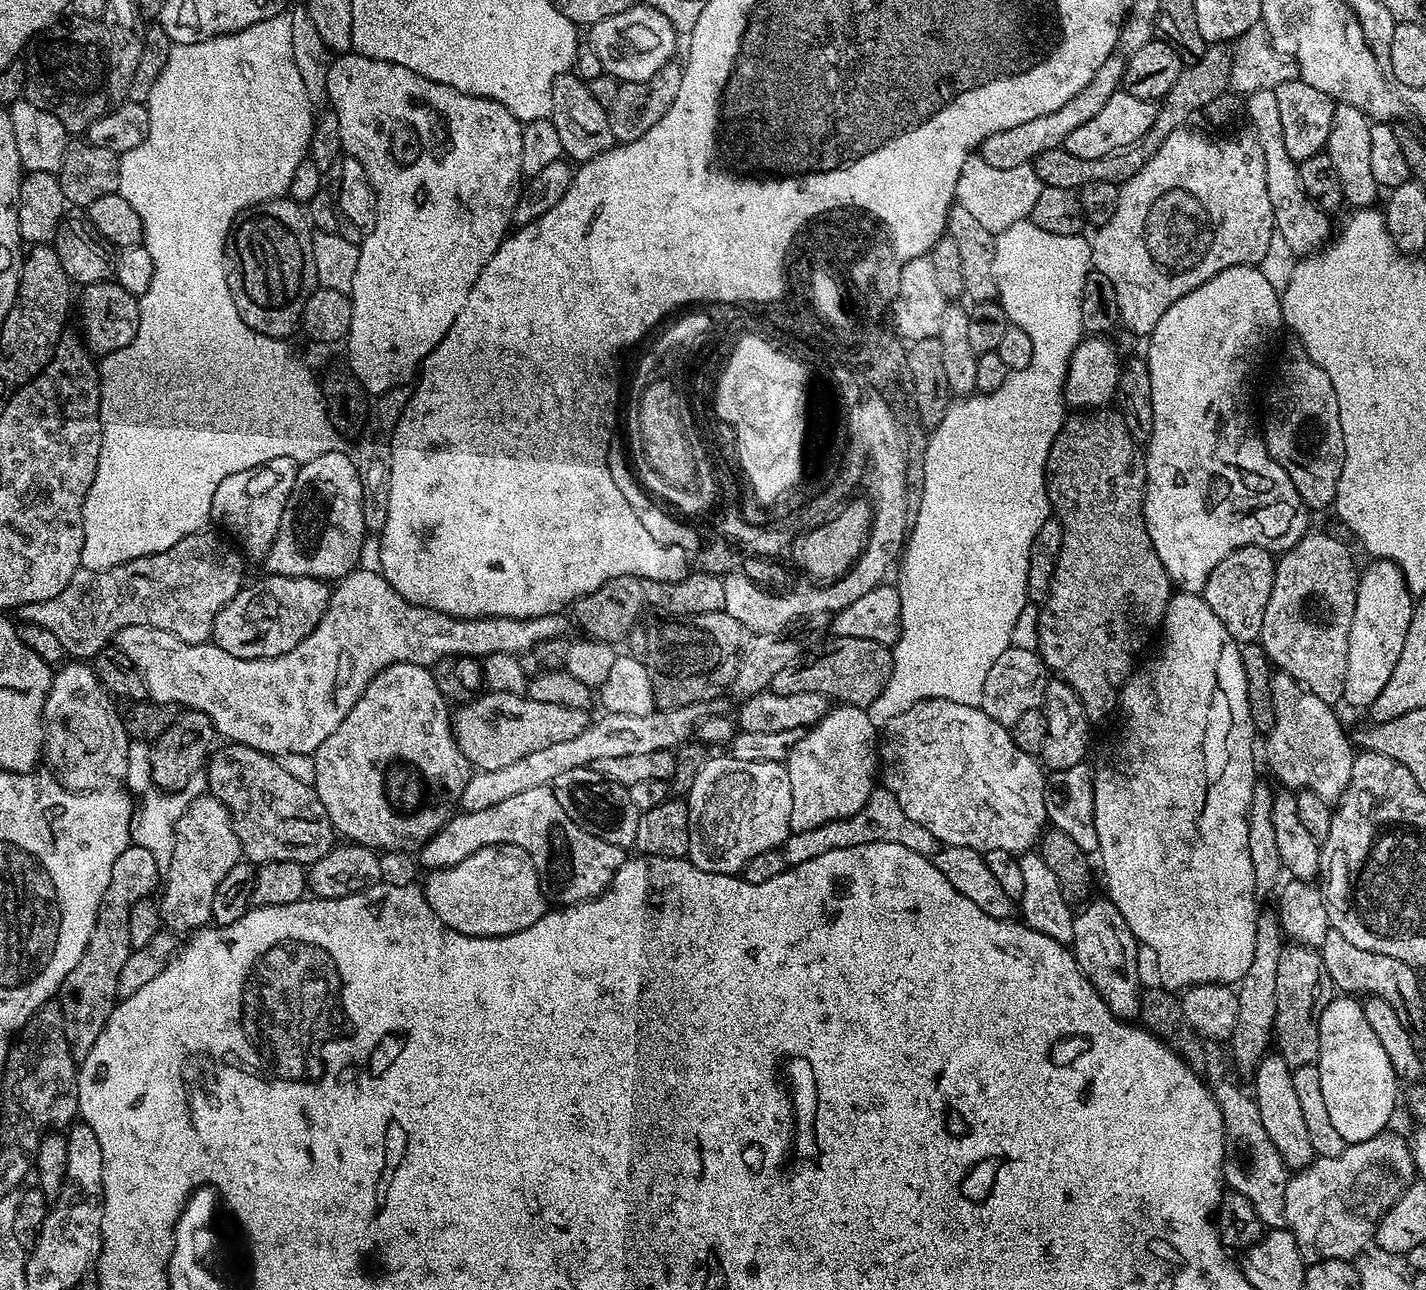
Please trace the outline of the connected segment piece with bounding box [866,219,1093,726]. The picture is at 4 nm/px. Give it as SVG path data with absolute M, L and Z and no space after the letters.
M1031 219L1019 220L1014 223L1013 226L1006 227L1000 233L995 235L995 254L994 254L994 276L996 282L996 293L998 302L1003 306L1005 314L1008 316L1009 323L1015 327L1020 328L1029 335L1030 342L1033 344L1033 355L1030 357L1030 363L1028 366L1023 367L1022 370L1009 372L1006 380L1002 382L1002 386L998 386L998 390L993 392L986 392L983 394L973 394L957 399L955 402L949 403L946 414L942 418L942 422L938 422L938 426L931 429L928 437L928 445L924 451L924 485L922 486L922 494L918 497L918 504L920 509L915 509L914 519L910 524L910 531L906 536L906 543L902 553L902 559L898 564L898 572L900 568L900 581L898 581L898 587L900 589L900 639L895 644L891 645L892 649L892 673L890 674L890 682L886 682L884 692L878 694L878 698L874 698L874 702L868 705L866 711L870 722L874 722L877 726L883 726L888 724L898 714L902 714L906 710L910 710L910 706L919 704L922 700L949 700L950 702L962 702L962 706L977 706L982 698L982 686L986 686L986 674L990 674L990 666L994 666L995 660L1001 656L1002 650L1006 650L1013 643L1012 635L1016 632L1016 623L1020 620L1020 615L1024 612L1024 607L1029 607L1030 601L1028 598L1028 591L1026 590L1026 569L1030 566L1030 546L1034 546L1034 538L1038 535L1038 530L1042 530L1042 522L1046 522L1050 519L1050 505L1048 502L1048 483L1044 477L1044 471L1046 470L1046 462L1048 461L1048 455L1050 454L1050 446L1054 442L1054 438L1060 433L1060 428L1064 425L1066 419L1066 405L1064 402L1064 382L1065 376L1068 373L1069 360L1072 357L1074 349L1080 343L1084 331L1082 326L1082 289L1085 286L1086 278L1090 272L1093 271L1092 266L1092 246L1087 237L1083 235L1060 235L1051 234L1049 231L1042 230L1041 227L1034 226Z

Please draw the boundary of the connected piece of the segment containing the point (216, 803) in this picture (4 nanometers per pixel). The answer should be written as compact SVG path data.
M211 794L200 795L176 820L172 865L162 884L164 897L158 900L163 927L176 934L195 933L212 920L214 894L222 886L222 878L230 874L230 866L242 860L240 839L227 806Z

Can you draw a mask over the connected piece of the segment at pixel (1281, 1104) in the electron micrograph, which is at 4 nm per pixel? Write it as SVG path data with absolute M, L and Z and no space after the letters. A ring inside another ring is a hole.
M1268 1054L1256 1067L1251 1080L1250 1092L1258 1106L1258 1114L1262 1114L1262 1127L1266 1130L1266 1134L1270 1134L1274 1150L1282 1154L1284 1165L1290 1170L1299 1170L1311 1164L1314 1153L1310 1146L1310 1133L1306 1131L1302 1106L1298 1102L1298 1093L1294 1090L1292 1069L1278 1054Z

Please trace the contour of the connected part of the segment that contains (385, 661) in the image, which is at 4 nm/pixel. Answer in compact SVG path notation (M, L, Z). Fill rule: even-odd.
M357 567L356 571L349 574L349 576L340 577L338 583L332 588L332 597L328 603L326 614L322 614L318 626L314 626L312 633L306 638L302 638L302 642L298 642L298 646L294 646L294 650L290 650L286 654L275 656L269 660L234 658L234 654L226 654L226 650L222 650L214 643L187 644L166 630L147 628L146 626L126 626L125 628L121 628L116 633L114 644L115 647L122 650L122 654L126 654L126 658L130 658L130 662L134 662L134 666L142 674L144 685L148 688L148 696L155 703L183 706L185 709L193 712L206 714L211 718L217 733L221 737L225 736L223 738L225 741L234 744L245 744L259 752L267 752L273 758L279 758L288 755L289 752L293 752L299 756L312 756L318 750L318 746L322 746L322 742L326 742L326 738L330 738L330 734L334 734L334 730L338 730L338 726L342 726L342 718L346 718L346 714L350 714L354 702L358 702L358 698L366 690L368 683L383 668L388 668L392 664L417 664L418 666L427 668L431 665L439 664L441 660L444 660L448 656L483 658L490 654L508 654L520 658L523 657L524 653L532 651L539 644L545 644L551 640L565 639L569 635L567 632L573 631L574 628L573 621L569 617L567 620L567 615L564 612L555 612L554 614L546 614L545 616L531 616L525 620L512 620L508 616L483 616L481 620L463 620L457 616L447 616L441 612L435 612L432 608L423 608L417 604L411 604L409 600L402 598L402 594L398 594L398 590L394 590L394 586L390 586L390 582L386 582L386 578L380 575L379 571L372 569L371 572L370 569L364 567Z

